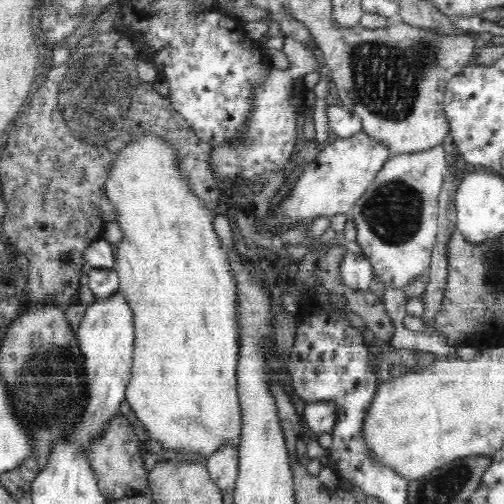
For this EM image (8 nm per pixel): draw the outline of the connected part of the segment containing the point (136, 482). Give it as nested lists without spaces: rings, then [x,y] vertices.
[[[118,413],[112,418],[106,432],[100,436],[100,440],[94,442],[86,450],[91,469],[96,470],[98,488],[108,502],[135,497],[138,493],[148,492],[149,473],[145,469],[144,461],[140,455],[140,444],[132,424],[121,413]]]

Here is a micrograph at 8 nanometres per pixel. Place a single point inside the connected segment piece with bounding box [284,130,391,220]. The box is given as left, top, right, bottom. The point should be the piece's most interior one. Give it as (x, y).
(336, 179)

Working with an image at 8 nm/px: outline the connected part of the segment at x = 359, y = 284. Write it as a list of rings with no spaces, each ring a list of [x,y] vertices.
[[[350,251],[344,256],[340,266],[340,279],[348,290],[367,292],[374,272],[370,262],[363,256]]]

